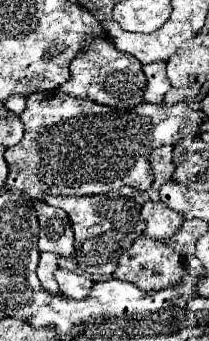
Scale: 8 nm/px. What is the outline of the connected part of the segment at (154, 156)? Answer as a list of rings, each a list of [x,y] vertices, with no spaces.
[[[160,146],[156,150],[152,150],[152,154],[148,156],[148,162],[154,170],[154,184],[152,190],[146,190],[146,194],[138,194],[138,190],[132,190],[130,186],[120,188],[120,192],[124,196],[134,198],[138,204],[146,204],[148,200],[158,202],[160,200],[160,188],[162,184],[166,184],[172,178],[174,172],[174,164],[172,164],[172,146]]]

